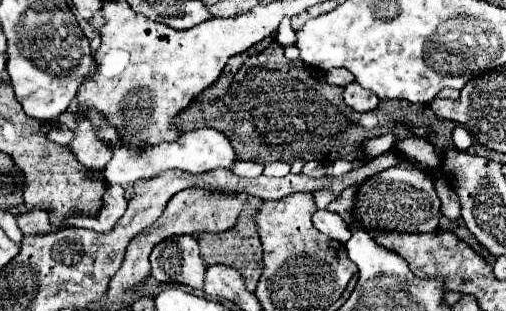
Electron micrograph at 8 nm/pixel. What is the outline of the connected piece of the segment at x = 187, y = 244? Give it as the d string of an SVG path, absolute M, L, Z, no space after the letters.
M191 235L169 237L151 253L151 275L157 281L203 289L205 269L207 267L199 255L197 239Z

